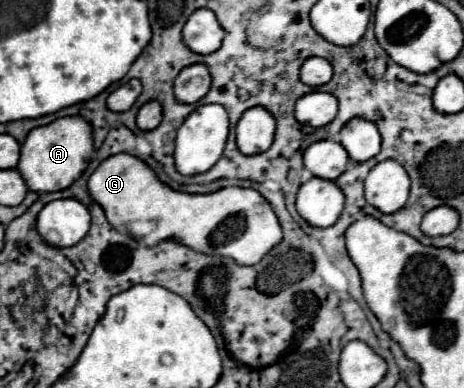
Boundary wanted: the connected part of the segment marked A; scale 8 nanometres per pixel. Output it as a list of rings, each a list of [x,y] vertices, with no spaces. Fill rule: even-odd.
[[[81,116],[59,118],[47,126],[39,126],[29,132],[21,146],[21,158],[17,170],[33,192],[57,192],[71,186],[87,168],[93,154],[91,126]]]

